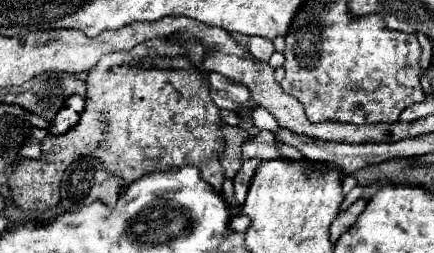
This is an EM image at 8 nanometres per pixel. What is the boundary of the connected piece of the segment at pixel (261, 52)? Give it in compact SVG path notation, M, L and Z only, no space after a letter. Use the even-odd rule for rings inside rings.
M250 37L248 49L250 49L250 53L254 55L254 59L264 61L264 63L268 63L270 55L274 53L274 45L272 45L272 41L262 39L262 37Z

